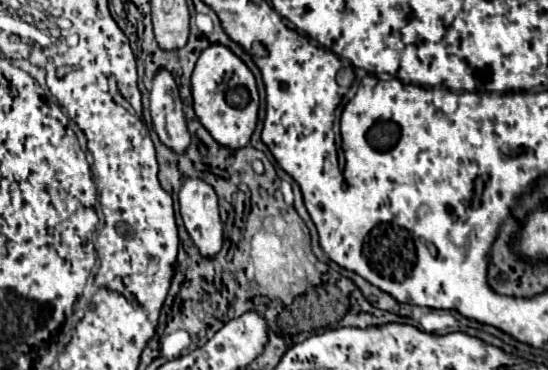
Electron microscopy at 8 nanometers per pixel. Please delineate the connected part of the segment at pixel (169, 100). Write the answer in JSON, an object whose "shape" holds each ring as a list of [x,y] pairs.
{"shape":[[[160,69],[154,77],[154,87],[150,91],[150,113],[160,141],[174,153],[184,153],[184,149],[188,149],[190,133],[186,129],[176,81],[164,69]]]}

